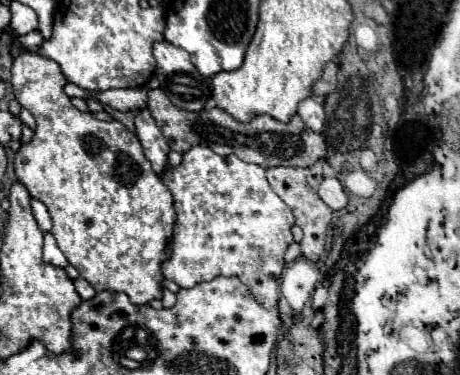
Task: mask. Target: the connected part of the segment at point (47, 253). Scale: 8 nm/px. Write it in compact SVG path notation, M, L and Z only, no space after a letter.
M50 232L44 234L44 262L52 264L52 266L58 266L58 268L66 268L68 266L68 260L66 256L60 252L54 236Z

